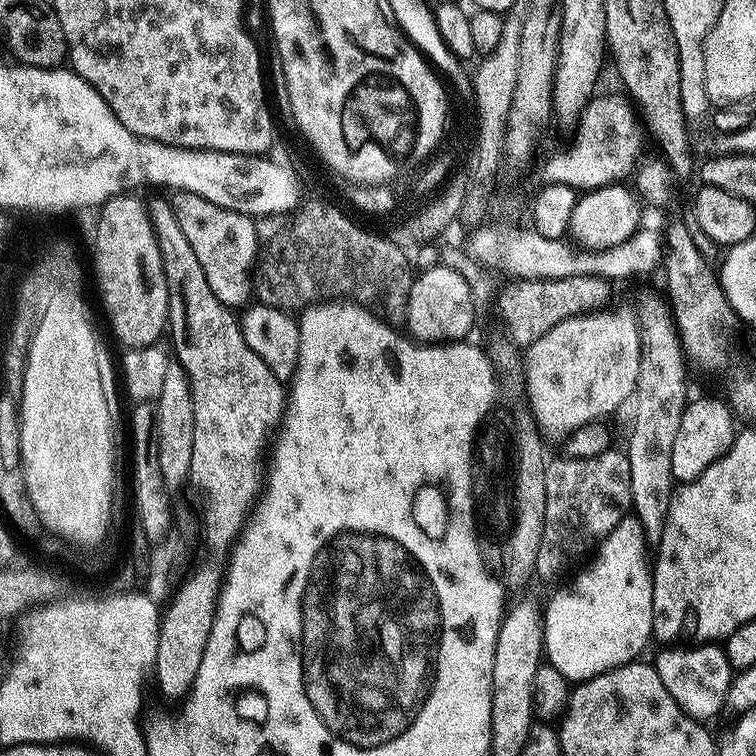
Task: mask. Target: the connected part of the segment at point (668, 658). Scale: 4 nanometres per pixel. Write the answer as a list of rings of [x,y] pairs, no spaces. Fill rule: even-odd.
[[[696,642],[692,648],[672,648],[676,646],[664,646],[660,653],[654,659],[654,667],[658,678],[662,678],[662,686],[666,686],[666,690],[670,690],[670,698],[674,698],[674,702],[678,702],[678,706],[685,714],[694,717],[701,722],[708,722],[711,716],[716,716],[723,710],[724,704],[729,703],[728,691],[732,685],[732,677],[734,669],[728,661],[728,656],[724,652],[723,647],[716,642]]]

